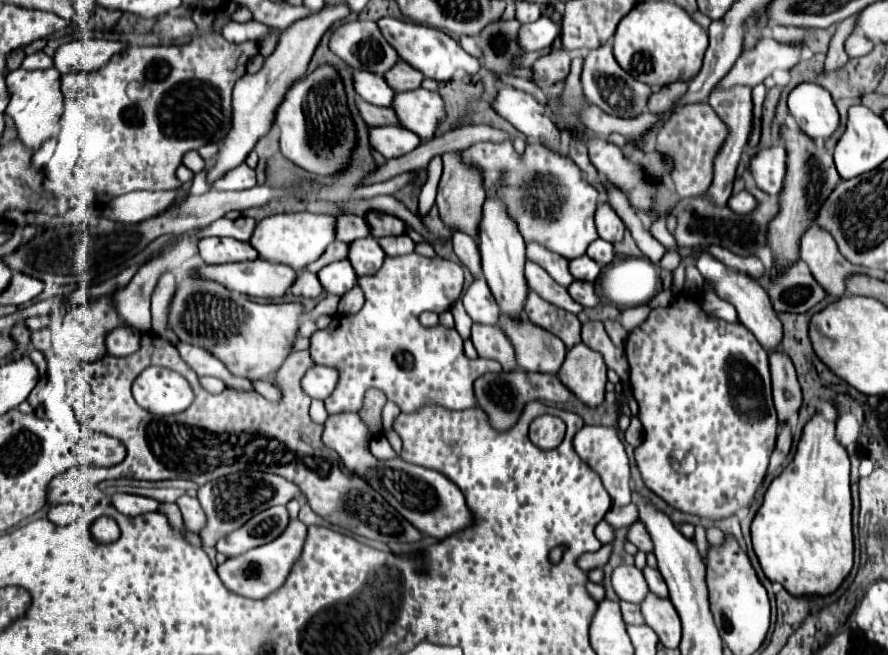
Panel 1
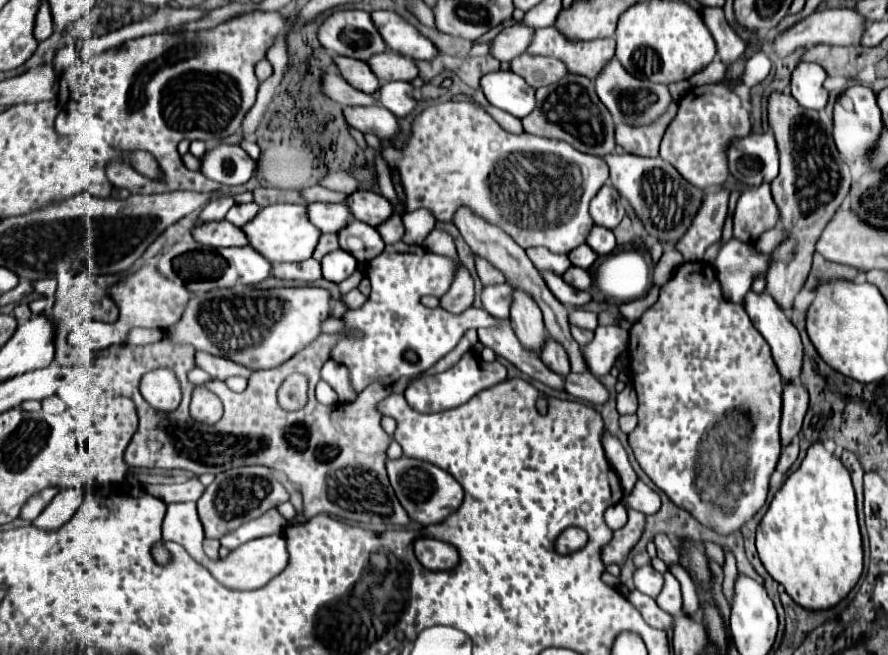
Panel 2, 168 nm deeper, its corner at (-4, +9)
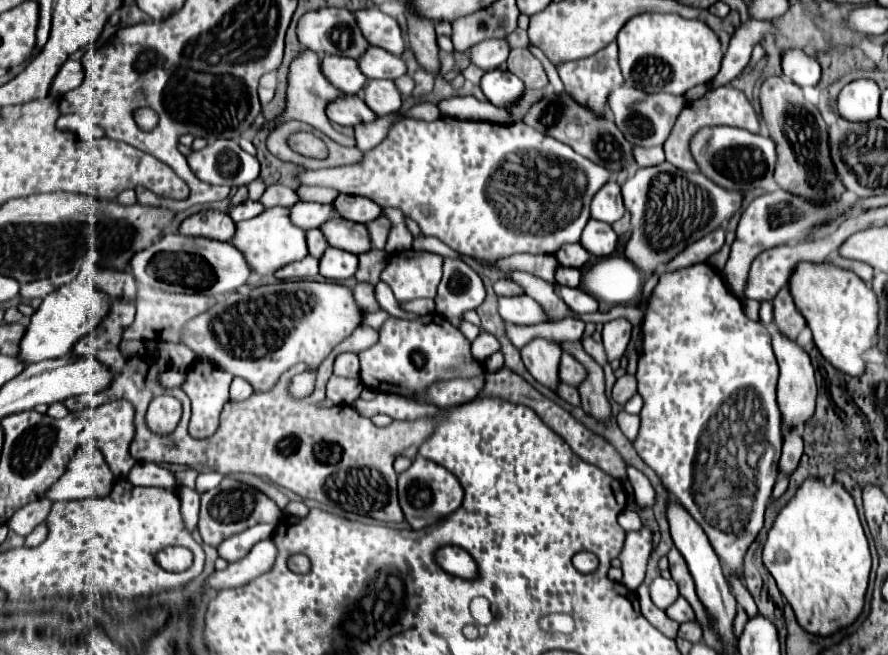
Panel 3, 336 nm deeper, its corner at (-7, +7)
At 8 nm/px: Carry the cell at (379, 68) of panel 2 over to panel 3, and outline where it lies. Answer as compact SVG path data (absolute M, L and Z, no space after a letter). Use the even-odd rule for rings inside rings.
M369 47L359 65L369 79L399 79L407 73L405 61L381 47Z

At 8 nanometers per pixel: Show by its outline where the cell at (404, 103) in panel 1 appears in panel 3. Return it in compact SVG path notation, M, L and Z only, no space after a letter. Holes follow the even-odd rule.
M369 81L363 89L363 99L379 117L391 115L401 109L401 93L393 81Z

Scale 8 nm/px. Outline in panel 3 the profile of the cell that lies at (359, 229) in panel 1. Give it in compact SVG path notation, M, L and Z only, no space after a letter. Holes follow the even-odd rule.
M299 201L291 207L291 219L301 229L319 229L325 221L331 219L331 215L333 215L331 205Z

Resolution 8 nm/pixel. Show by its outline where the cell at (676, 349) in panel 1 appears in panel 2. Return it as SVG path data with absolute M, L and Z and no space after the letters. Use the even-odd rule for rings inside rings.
M698 261L682 263L668 283L662 285L658 301L632 325L628 351L632 385L638 393L638 425L628 435L628 443L642 471L704 527L720 535L742 529L766 503L768 479L780 457L778 423L782 409L782 379L766 339L750 323L742 305L724 299L714 267ZM740 417L746 419L746 429L740 425ZM740 465L746 465L740 481L742 491L732 503L732 481L734 475L740 475ZM718 499L726 501L718 503ZM714 503L724 505L724 511Z

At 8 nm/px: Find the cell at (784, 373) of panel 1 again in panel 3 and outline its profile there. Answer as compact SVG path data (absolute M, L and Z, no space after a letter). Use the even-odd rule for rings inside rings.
M787 429L785 439L783 439L783 455L779 461L779 469L783 473L793 473L801 455L803 455L803 439L801 439L799 429Z

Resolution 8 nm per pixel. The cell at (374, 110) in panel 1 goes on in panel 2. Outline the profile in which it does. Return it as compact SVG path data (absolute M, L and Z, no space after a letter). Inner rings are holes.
M328 67L326 73L322 75L322 93L328 99L340 103L342 107L346 107L346 105L376 105L376 95L368 95L368 93L362 93L362 91L350 87L334 67Z

